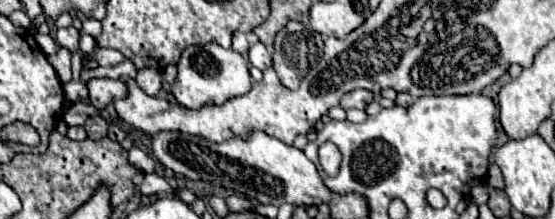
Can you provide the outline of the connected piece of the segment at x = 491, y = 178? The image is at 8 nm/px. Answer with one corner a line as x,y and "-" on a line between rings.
490,164
490,168
488,168
488,184
492,188
504,188
504,178
502,178
500,168
496,164

